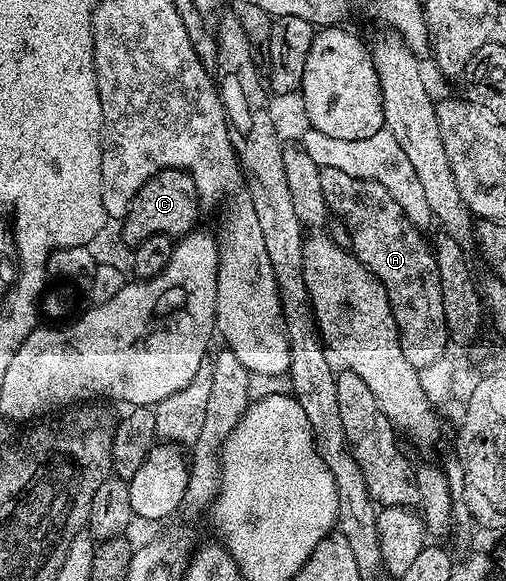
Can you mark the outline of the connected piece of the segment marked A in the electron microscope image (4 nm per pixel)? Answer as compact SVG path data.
M324 167L320 171L320 184L331 214L343 221L344 227L351 235L351 250L354 256L365 269L376 275L376 279L380 279L388 295L400 335L400 347L404 347L408 363L412 363L412 367L423 369L443 360L445 353L442 352L446 349L446 341L448 345L448 334L444 315L444 295L440 291L440 271L436 267L431 242L422 238L423 234L406 217L400 203L396 203L396 199L392 199L392 195L388 195L388 191L380 187L380 183L356 179L336 167Z

